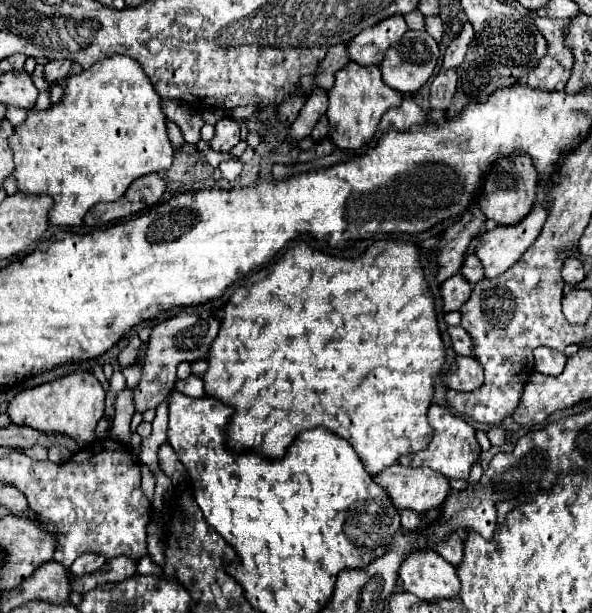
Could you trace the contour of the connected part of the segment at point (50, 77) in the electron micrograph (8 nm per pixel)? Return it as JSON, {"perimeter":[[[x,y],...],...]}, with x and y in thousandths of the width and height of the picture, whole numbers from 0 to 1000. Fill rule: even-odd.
{"perimeter":[[[90,98],[90,101],[79,101],[76,111],[73,111],[76,131],[83,137],[93,137],[96,131],[103,131],[103,127],[113,124],[113,117],[117,117],[120,108],[123,108],[123,101],[117,101],[117,98]]]}

